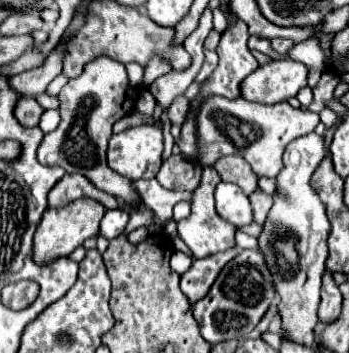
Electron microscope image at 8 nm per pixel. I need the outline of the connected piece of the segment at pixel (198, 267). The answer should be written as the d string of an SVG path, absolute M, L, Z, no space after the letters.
M235 247L211 255L211 257L203 257L203 259L195 259L191 269L187 273L181 275L181 291L187 295L189 303L195 305L199 299L203 299L203 295L207 295L209 287L213 285L213 281L217 279L219 271L237 255L239 251Z

